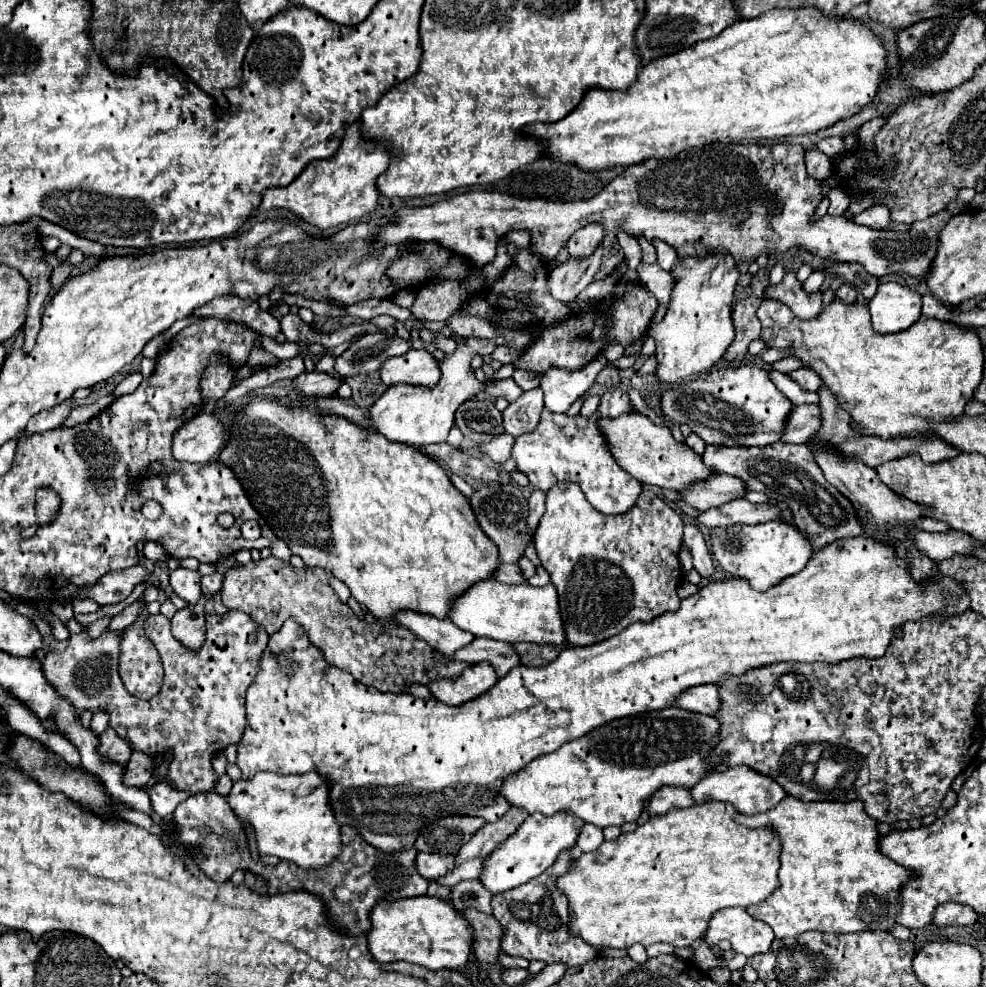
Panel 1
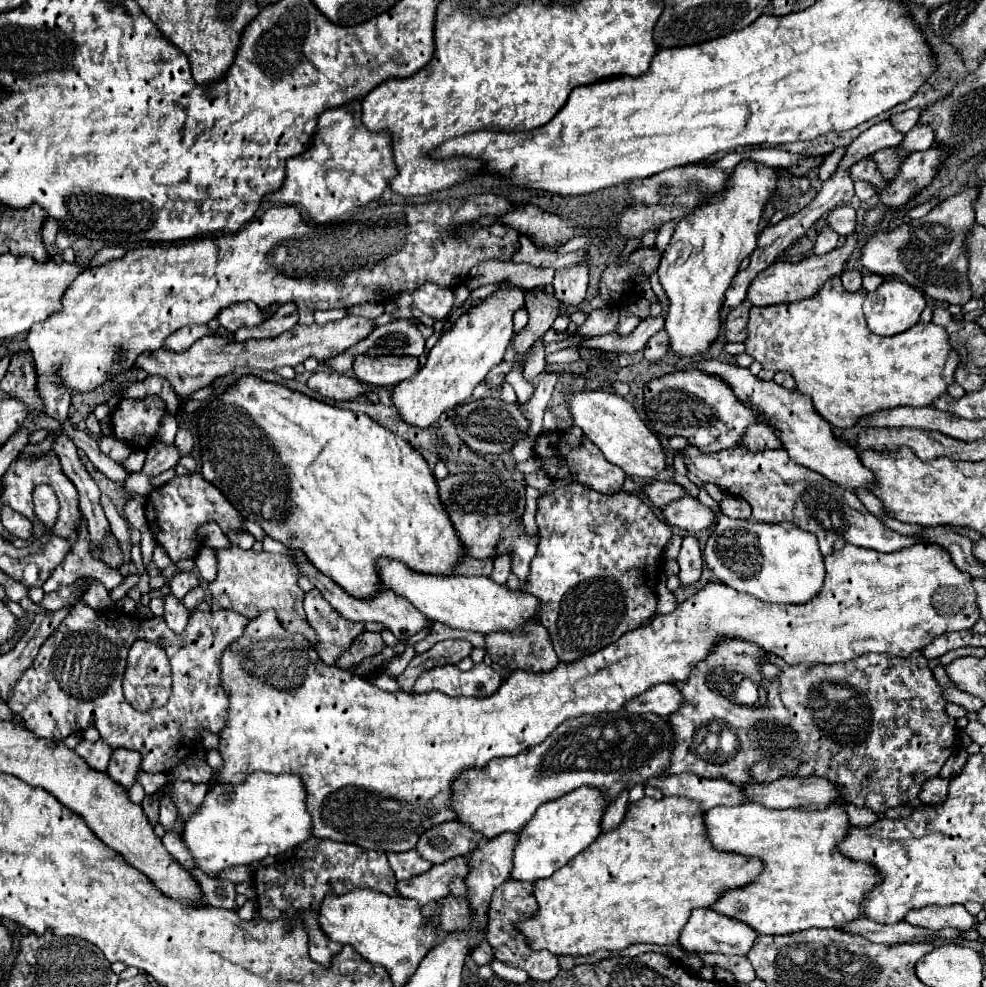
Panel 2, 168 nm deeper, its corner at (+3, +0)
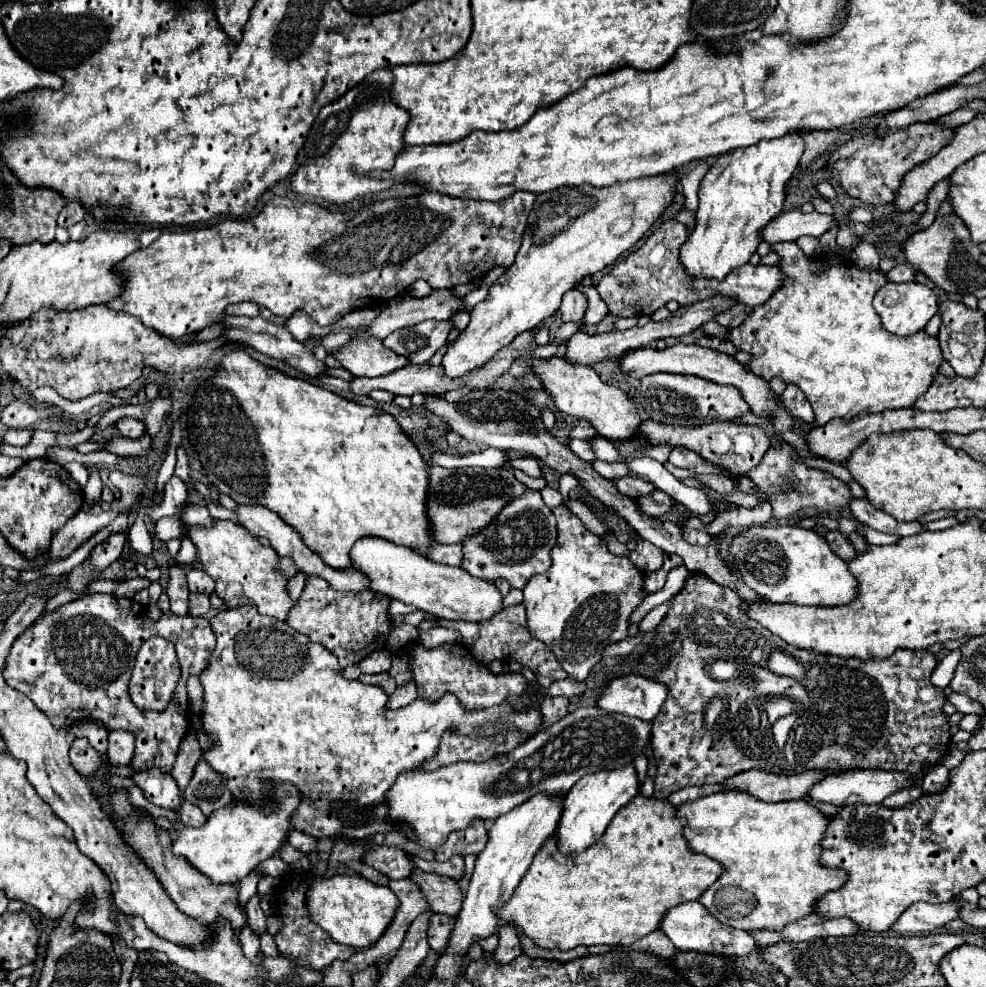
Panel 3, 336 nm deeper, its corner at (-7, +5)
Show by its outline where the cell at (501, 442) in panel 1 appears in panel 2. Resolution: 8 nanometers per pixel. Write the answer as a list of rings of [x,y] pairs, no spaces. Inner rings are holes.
[[[522,440],[522,442],[518,442],[518,444],[512,448],[512,454],[514,454],[514,458],[516,458],[518,462],[524,462],[524,460],[532,458],[532,456],[534,456],[534,444],[532,444],[532,440]]]

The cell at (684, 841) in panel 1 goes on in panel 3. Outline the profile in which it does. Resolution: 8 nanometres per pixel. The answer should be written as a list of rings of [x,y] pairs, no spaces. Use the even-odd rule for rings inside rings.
[[[636,795],[628,805],[626,809],[622,807],[616,817],[612,819],[612,823],[608,825],[606,833],[602,835],[602,839],[594,845],[590,845],[586,851],[578,853],[578,855],[570,855],[570,857],[562,857],[556,849],[556,841],[550,837],[544,847],[536,853],[530,869],[526,871],[524,879],[520,881],[518,889],[514,891],[512,899],[498,909],[498,917],[502,923],[514,923],[518,929],[522,929],[538,947],[542,949],[560,949],[560,951],[568,951],[568,949],[574,949],[578,945],[632,945],[636,943],[638,939],[646,937],[648,933],[652,931],[658,931],[660,929],[660,921],[662,921],[662,915],[666,915],[666,911],[670,907],[676,907],[680,903],[686,903],[686,901],[696,901],[720,875],[722,875],[722,863],[702,855],[702,853],[696,853],[696,851],[690,851],[690,845],[686,843],[686,837],[684,837],[684,827],[686,827],[686,819],[678,819],[676,817],[676,807],[668,801],[668,799],[656,799],[656,797],[644,797],[644,795]]]

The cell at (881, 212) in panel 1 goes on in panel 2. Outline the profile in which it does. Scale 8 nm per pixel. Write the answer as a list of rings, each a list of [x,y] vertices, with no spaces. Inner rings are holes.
[[[848,204],[838,206],[838,208],[834,208],[834,210],[828,214],[826,224],[828,224],[836,234],[848,236],[848,234],[852,234],[852,232],[856,230],[856,224],[858,224],[858,222],[856,222],[856,210],[854,210],[852,206],[848,206]]]

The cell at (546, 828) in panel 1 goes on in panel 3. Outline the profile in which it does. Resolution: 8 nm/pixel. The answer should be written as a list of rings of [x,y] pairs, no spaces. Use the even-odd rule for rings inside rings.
[[[622,767],[618,771],[600,771],[594,775],[582,777],[566,795],[562,815],[558,821],[558,827],[554,831],[556,847],[562,855],[582,853],[590,845],[594,845],[610,825],[612,817],[618,813],[620,807],[624,807],[636,793],[640,785],[636,779],[634,767]]]

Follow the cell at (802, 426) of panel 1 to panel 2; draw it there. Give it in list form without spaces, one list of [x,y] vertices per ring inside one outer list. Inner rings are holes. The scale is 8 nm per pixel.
[[[750,424],[740,440],[740,446],[744,446],[750,452],[758,450],[772,450],[772,448],[782,448],[782,444],[776,440],[774,432],[764,426],[764,424]]]

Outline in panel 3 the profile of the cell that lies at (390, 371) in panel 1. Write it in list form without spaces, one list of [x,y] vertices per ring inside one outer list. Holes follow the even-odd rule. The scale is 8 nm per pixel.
[[[358,335],[342,351],[336,351],[334,357],[354,377],[382,377],[410,365],[410,359],[402,359],[402,355],[386,349],[382,341],[370,335]]]

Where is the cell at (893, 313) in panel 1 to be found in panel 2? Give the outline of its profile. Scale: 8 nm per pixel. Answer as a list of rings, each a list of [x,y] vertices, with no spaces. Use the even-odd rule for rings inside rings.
[[[886,280],[884,284],[880,284],[880,288],[876,288],[876,292],[868,292],[864,300],[864,316],[868,320],[870,330],[878,336],[896,336],[900,332],[906,332],[908,328],[918,324],[924,308],[926,308],[924,294],[900,280]]]

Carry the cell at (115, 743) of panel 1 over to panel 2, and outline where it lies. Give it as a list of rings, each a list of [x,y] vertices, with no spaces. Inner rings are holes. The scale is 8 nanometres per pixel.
[[[82,740],[76,748],[78,756],[82,756],[86,760],[86,764],[98,772],[106,772],[108,768],[108,760],[112,756],[112,748],[108,748],[108,744],[104,744],[102,740],[98,742],[86,742]]]

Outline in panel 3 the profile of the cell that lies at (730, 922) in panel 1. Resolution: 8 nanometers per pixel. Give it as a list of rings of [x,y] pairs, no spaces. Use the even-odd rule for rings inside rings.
[[[700,901],[692,903],[682,903],[666,913],[662,919],[660,929],[670,937],[670,941],[680,949],[680,951],[702,951],[702,953],[718,953],[718,955],[736,955],[736,957],[746,957],[756,949],[754,937],[748,931],[740,931],[734,927],[726,927],[718,923],[718,919],[712,919],[712,915],[702,907]]]

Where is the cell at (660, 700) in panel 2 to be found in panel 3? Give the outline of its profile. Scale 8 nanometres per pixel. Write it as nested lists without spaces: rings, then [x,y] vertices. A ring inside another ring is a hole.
[[[628,673],[624,677],[614,679],[602,697],[598,699],[598,707],[612,713],[634,715],[640,719],[654,719],[668,695],[668,687],[646,679],[638,673]]]

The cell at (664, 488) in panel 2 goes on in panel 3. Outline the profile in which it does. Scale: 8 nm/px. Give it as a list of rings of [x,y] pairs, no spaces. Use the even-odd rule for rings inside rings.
[[[632,475],[622,477],[622,479],[614,479],[614,483],[616,483],[618,491],[622,491],[624,495],[634,497],[634,499],[638,499],[642,495],[650,495],[650,491],[656,491],[656,487],[650,481],[646,481],[642,477],[632,477]]]

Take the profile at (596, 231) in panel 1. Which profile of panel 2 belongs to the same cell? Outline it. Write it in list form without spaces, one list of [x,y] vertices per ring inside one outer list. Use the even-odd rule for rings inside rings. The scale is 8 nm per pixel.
[[[588,262],[558,270],[554,276],[554,296],[566,308],[576,308],[586,298],[588,288]]]

